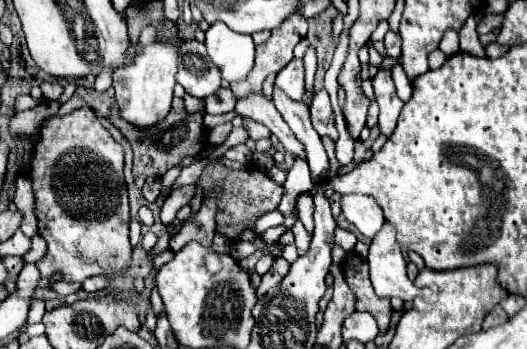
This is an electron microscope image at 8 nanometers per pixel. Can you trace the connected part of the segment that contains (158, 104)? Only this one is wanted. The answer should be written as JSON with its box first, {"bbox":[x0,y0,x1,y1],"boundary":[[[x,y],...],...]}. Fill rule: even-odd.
{"bbox":[114,42,180,128],"boundary":[[[156,42],[150,46],[144,46],[138,56],[134,56],[132,64],[126,64],[114,72],[114,90],[116,90],[116,102],[120,106],[120,112],[124,120],[146,128],[154,126],[156,122],[164,120],[174,86],[176,86],[176,74],[178,74],[178,56],[180,56],[180,44],[178,42]]]}

